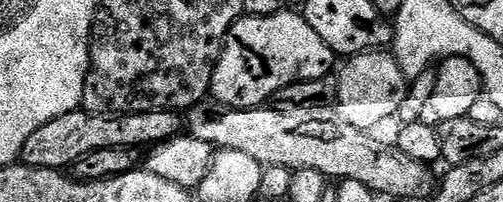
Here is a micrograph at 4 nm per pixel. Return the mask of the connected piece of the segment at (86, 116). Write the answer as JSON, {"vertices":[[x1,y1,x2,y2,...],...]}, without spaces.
{"vertices":[[177,111,164,112,128,112,117,115,93,116,91,112,69,112,60,118,52,118,52,122,44,122,28,142,24,142,21,163,37,168,69,169,88,150,107,148,108,146,124,146,141,149,142,144,153,146,163,140,170,140,183,131,184,120]]}

